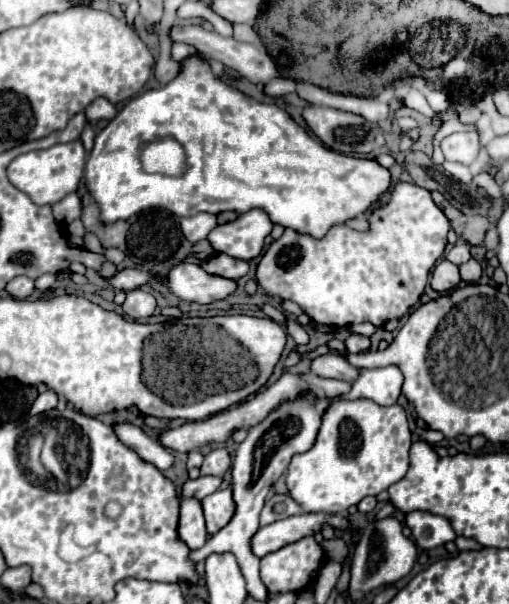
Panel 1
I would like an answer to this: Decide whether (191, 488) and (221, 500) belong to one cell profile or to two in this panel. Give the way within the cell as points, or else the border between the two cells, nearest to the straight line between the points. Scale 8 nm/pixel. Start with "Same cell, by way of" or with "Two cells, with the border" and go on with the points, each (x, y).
Two cells, with the border (201, 500), (206, 499), (207, 495), (211, 495), (211, 493), (215, 493), (215, 491), (218, 491), (220, 489)

